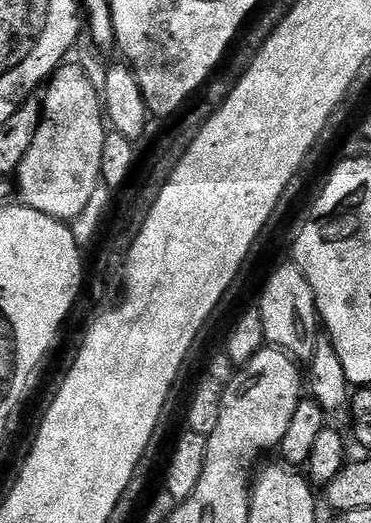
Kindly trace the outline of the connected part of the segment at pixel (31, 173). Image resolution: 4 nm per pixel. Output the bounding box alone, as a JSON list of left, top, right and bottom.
[16,62,108,222]

